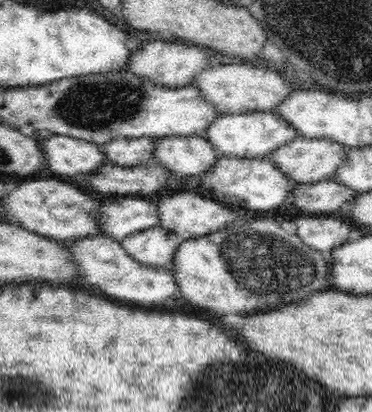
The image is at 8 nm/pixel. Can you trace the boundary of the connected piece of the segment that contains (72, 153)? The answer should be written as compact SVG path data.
M55 135L37 140L45 165L62 180L73 179L75 175L97 170L105 163L105 153L98 144L82 139Z

